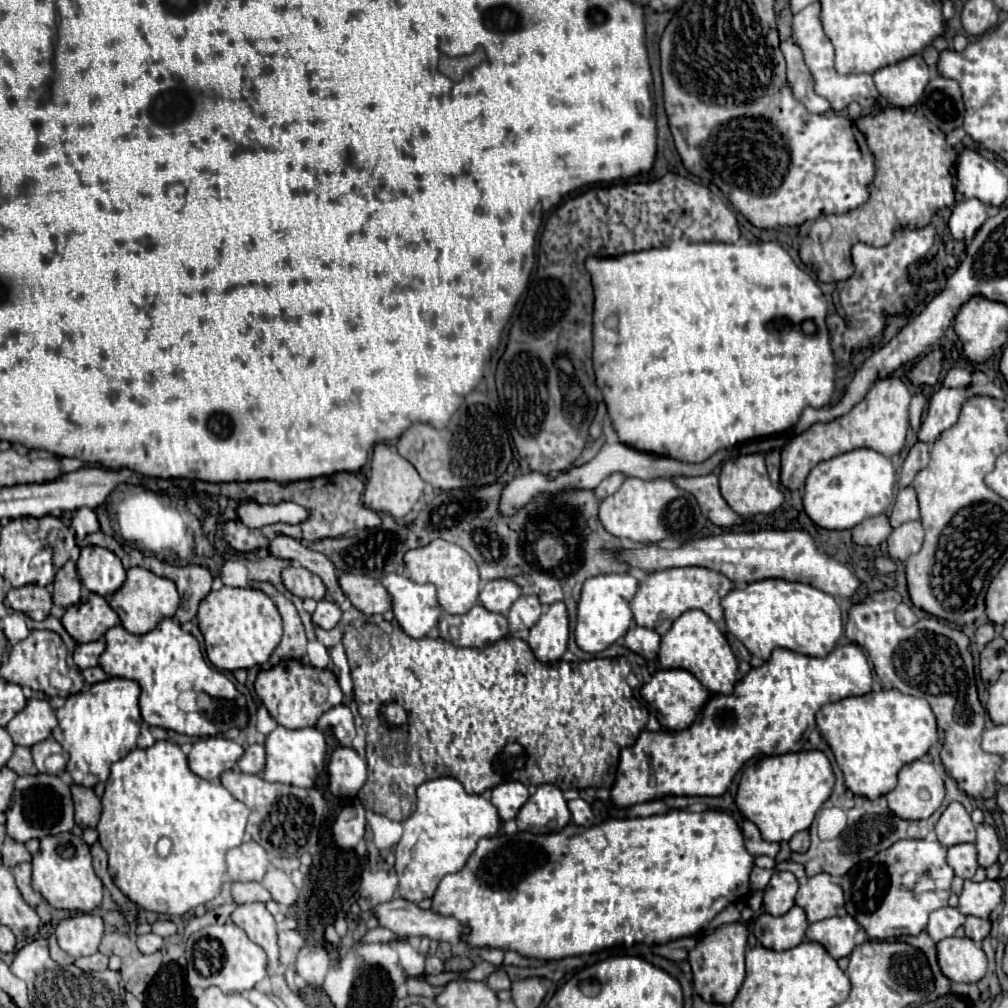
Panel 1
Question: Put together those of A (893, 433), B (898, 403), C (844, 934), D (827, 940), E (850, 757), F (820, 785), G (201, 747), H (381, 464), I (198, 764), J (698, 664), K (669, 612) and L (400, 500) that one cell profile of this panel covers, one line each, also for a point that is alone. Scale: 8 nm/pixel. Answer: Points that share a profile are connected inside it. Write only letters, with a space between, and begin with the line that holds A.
A B
C D
E
F
G I
H L
J
K

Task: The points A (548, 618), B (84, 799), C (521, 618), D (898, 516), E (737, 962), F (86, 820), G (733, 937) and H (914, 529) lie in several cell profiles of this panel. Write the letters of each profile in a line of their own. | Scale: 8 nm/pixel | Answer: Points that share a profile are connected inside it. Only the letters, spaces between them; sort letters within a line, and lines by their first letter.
A
B F
C
D
E G
H

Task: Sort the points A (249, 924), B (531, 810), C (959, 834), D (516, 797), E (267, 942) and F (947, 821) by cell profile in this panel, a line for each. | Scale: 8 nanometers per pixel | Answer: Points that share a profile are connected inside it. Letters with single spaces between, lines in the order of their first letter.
A E
B
C F
D

